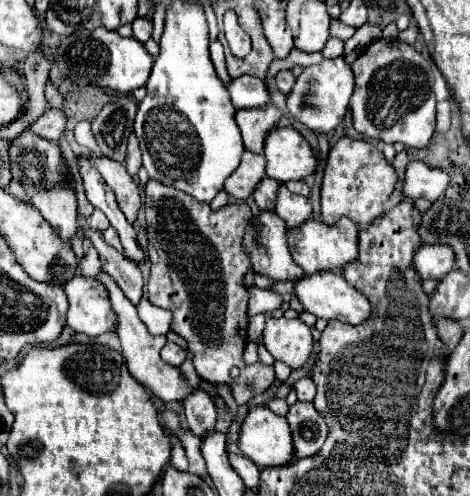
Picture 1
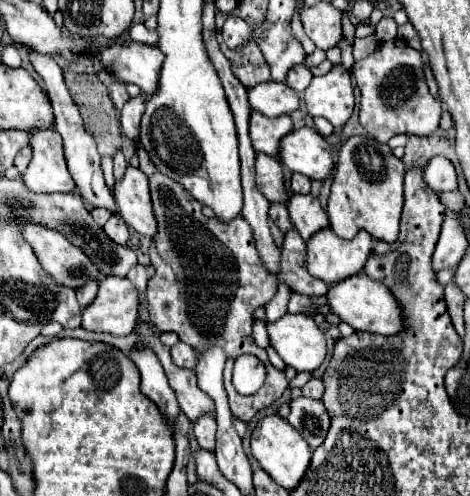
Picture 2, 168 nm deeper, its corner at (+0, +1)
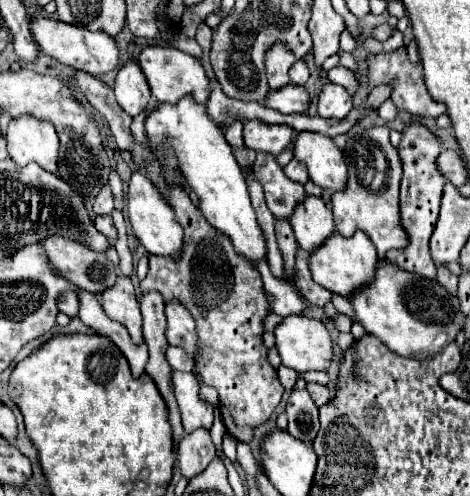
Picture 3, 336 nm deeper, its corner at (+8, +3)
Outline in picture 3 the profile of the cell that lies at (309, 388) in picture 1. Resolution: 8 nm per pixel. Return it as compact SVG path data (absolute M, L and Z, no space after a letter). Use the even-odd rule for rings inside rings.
M308 384L306 390L310 392L310 396L312 396L312 400L316 402L318 408L330 402L330 394L328 394L328 388L326 386L322 386L322 384Z

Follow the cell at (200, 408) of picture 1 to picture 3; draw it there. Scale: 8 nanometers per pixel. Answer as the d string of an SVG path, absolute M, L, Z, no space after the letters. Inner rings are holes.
M200 428L196 432L186 434L178 444L178 468L186 480L192 480L214 458L214 444L210 440L210 432Z

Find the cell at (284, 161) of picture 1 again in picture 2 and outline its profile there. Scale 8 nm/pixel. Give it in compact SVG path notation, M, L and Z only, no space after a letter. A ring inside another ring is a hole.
M308 126L292 130L280 140L278 158L290 172L304 174L312 180L328 178L334 166L330 144Z

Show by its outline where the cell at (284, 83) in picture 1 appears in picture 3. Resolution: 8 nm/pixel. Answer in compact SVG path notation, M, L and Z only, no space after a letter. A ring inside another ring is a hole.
M296 60L292 64L292 68L290 68L290 80L292 80L292 84L306 84L308 78L310 78L310 70L308 70L306 62L304 60Z

